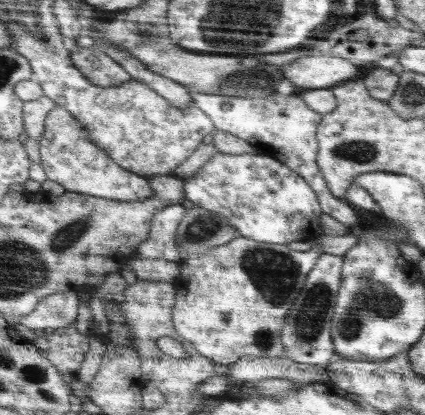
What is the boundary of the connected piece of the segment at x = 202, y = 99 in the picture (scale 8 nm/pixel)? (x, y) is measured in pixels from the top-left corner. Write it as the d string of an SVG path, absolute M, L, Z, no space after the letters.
M276 92L268 97L258 98L192 93L191 98L198 109L201 109L212 120L216 129L241 137L253 145L258 152L268 154L269 157L280 161L303 177L317 194L322 213L333 217L346 227L358 221L353 206L345 199L334 197L330 193L317 164L319 151L317 129L323 115L313 109L308 109L297 93L285 96Z

